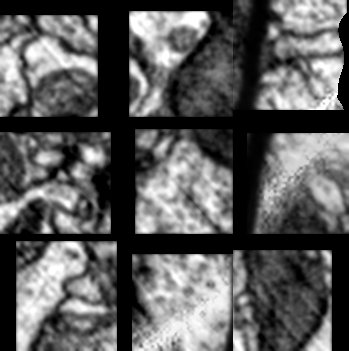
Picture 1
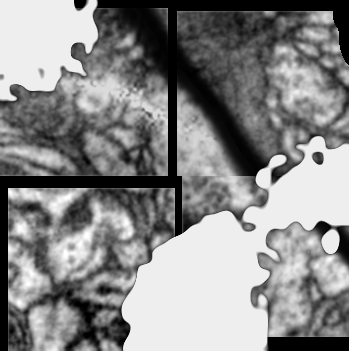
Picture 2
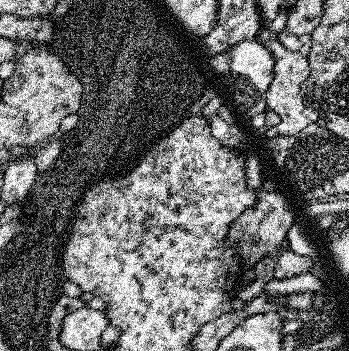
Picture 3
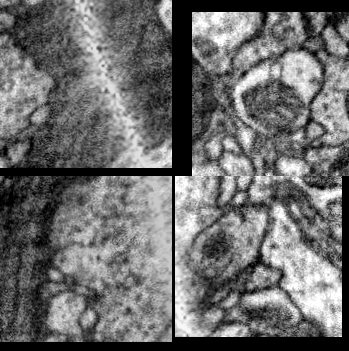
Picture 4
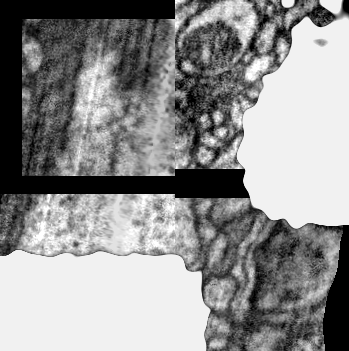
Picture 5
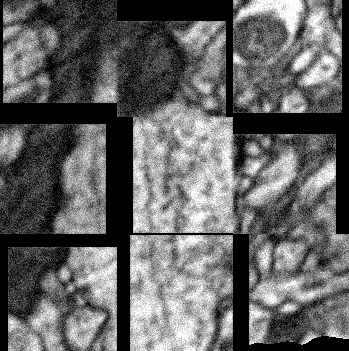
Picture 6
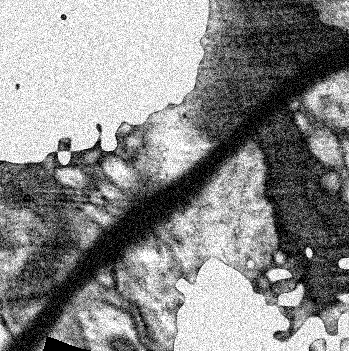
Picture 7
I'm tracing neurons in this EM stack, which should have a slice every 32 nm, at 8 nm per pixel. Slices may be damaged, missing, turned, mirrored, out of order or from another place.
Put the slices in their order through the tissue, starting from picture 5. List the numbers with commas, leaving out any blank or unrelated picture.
5, 6, 2, 7, 1, 3, 4

